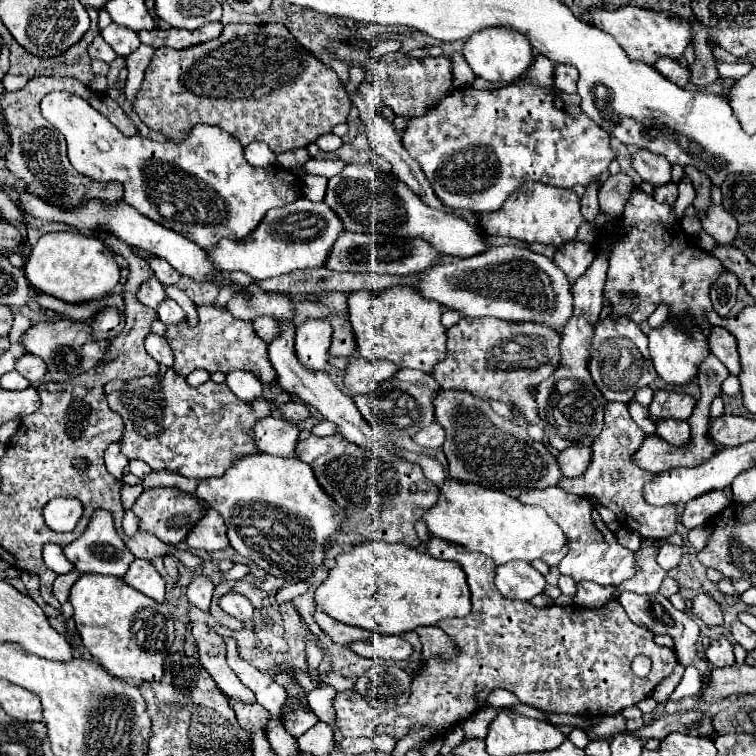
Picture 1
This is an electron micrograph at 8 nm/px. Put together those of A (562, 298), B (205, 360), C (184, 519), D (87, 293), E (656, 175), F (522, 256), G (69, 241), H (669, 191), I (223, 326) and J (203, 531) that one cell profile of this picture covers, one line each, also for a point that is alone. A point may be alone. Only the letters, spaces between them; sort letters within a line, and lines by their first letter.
A F
B I
C
D G
E
H
J

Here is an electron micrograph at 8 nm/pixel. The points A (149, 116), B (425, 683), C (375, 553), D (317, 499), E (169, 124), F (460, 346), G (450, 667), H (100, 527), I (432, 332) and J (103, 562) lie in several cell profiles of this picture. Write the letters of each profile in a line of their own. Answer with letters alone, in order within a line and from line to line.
A E
B G
C
D
F
H J
I

